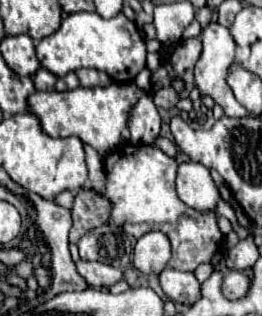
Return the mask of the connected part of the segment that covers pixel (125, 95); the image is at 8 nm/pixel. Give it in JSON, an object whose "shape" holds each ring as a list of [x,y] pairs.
{"shape":[[[112,83],[108,87],[78,87],[74,91],[36,91],[26,99],[26,111],[36,115],[48,137],[80,137],[102,157],[108,157],[120,143],[126,119],[142,91],[134,83]]]}

